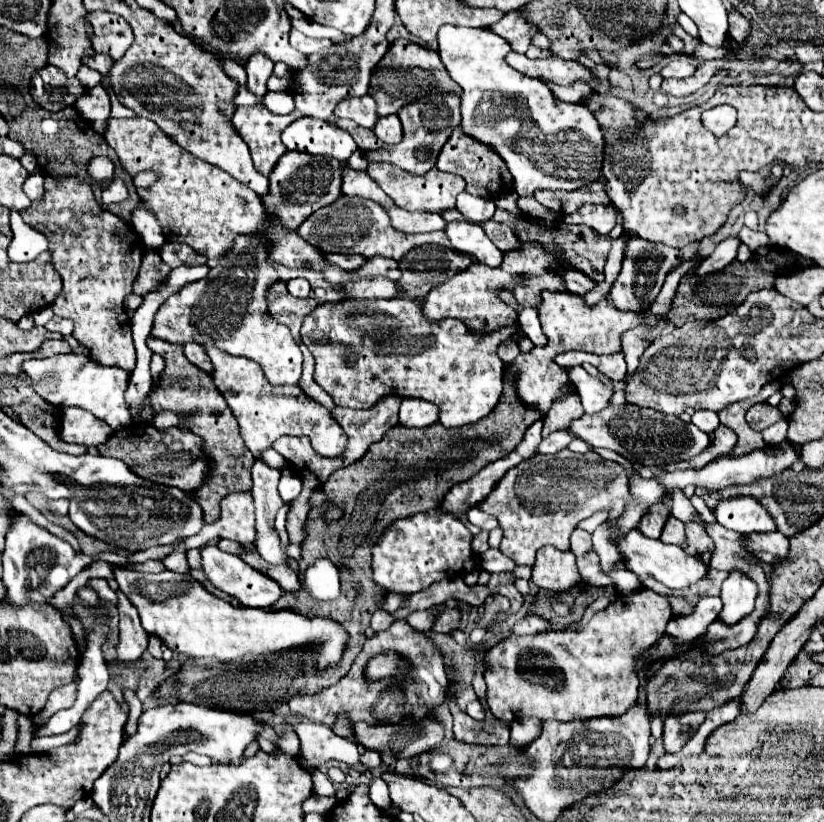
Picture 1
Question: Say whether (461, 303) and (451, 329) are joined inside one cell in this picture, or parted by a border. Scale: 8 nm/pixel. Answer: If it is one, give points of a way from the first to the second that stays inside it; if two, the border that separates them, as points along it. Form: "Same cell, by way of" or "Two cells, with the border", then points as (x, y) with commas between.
Two cells, with the border (420, 301), (421, 310), (427, 322), (437, 323), (447, 318), (454, 318), (463, 322), (468, 331), (471, 331), (478, 337), (486, 336), (493, 331)

